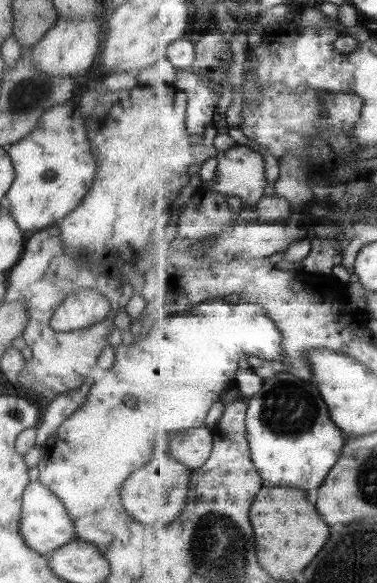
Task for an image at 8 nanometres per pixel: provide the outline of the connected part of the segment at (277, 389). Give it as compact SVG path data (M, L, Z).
M292 373L264 379L263 388L251 398L247 420L248 439L254 463L264 477L266 487L304 487L318 489L336 468L343 456L348 437L336 425L328 402L314 380L298 379Z

